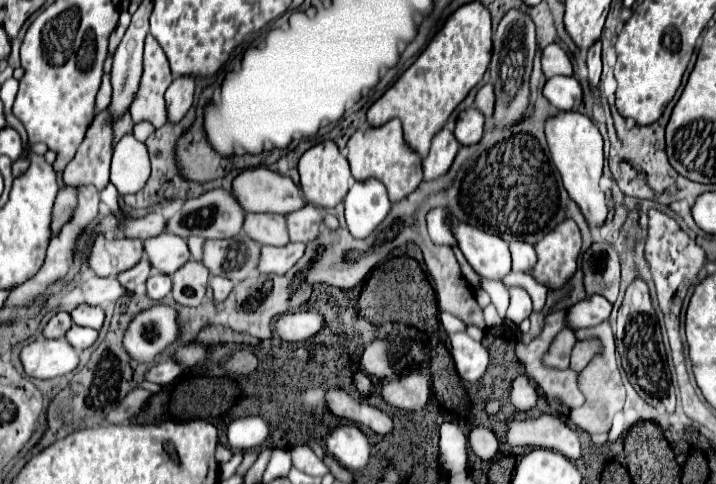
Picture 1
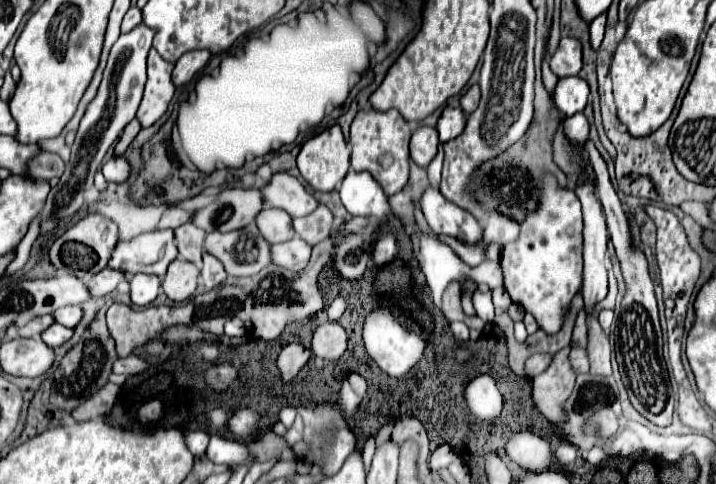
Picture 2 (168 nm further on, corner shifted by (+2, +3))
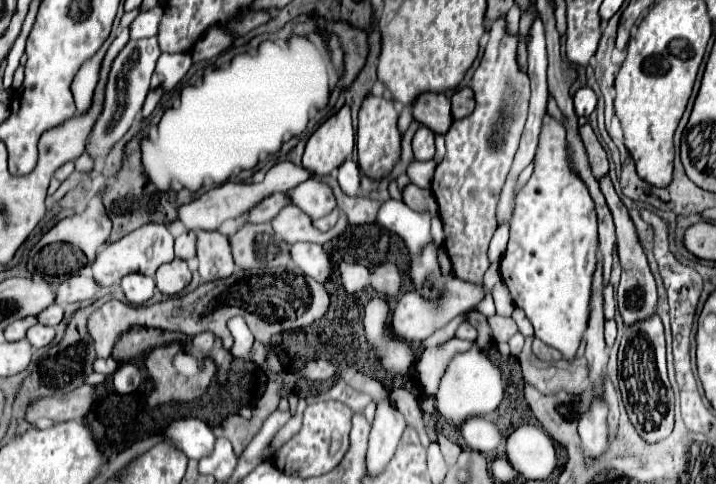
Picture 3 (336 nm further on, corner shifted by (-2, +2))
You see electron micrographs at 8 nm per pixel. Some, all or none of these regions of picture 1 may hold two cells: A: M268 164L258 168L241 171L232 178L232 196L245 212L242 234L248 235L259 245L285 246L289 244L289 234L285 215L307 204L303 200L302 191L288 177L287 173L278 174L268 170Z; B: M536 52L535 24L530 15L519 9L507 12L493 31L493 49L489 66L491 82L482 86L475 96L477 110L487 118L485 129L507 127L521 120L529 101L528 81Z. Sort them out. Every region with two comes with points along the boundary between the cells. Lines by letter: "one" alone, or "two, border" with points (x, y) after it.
A: two, border (245, 213), (248, 211), (274, 212), (284, 215)
B: two, border (491, 82), (494, 89), (495, 104), (493, 115), (487, 119)

